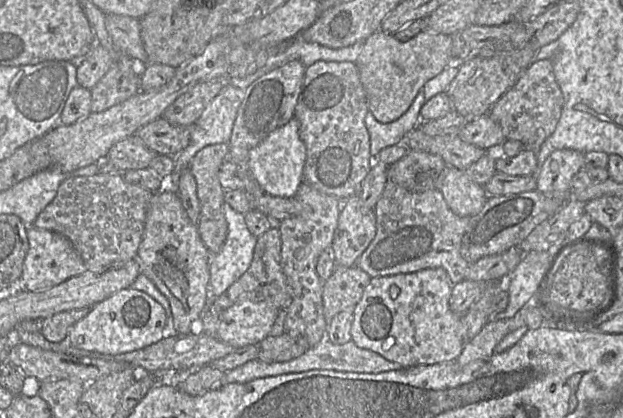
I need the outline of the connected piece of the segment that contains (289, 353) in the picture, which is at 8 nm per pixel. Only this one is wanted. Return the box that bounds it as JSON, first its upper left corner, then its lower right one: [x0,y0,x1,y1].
[256,333,309,363]

